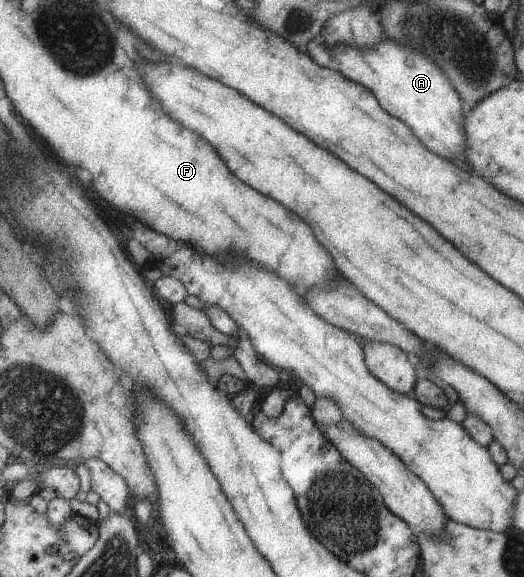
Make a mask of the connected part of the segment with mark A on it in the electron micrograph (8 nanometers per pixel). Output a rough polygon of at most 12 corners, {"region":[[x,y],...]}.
{"region":[[387,38],[328,54],[427,149],[463,160],[462,100],[421,51]]}

